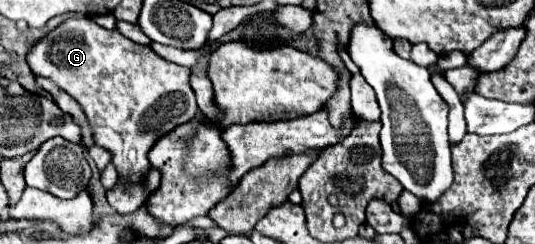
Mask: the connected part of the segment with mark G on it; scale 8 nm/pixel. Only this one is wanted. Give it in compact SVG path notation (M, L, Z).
M88 17L62 21L30 47L26 61L36 75L52 79L82 105L96 145L112 153L112 163L126 183L138 181L150 169L146 155L162 135L198 115L188 83L190 69L162 59L148 45L136 45Z

